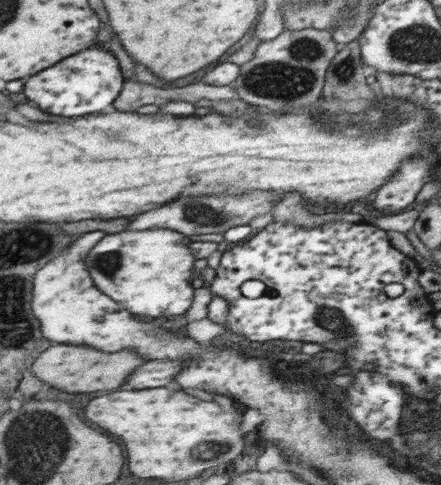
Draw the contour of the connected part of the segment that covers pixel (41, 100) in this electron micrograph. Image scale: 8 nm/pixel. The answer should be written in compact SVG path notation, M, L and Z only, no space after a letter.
M91 47L83 53L75 53L75 57L67 57L67 61L59 61L59 65L53 65L35 77L29 77L23 93L35 101L41 111L63 117L79 117L111 107L121 89L123 77L117 59L101 47Z

